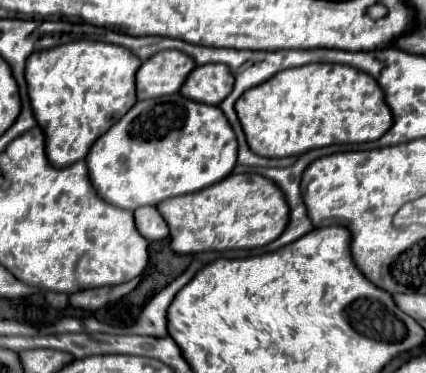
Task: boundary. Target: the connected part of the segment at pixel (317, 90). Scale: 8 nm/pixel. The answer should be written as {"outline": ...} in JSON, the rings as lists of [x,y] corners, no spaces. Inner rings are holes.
{"outline":[[[306,64],[280,72],[240,96],[236,114],[250,150],[268,158],[296,156],[330,144],[372,142],[386,134],[394,122],[378,82],[344,64]]]}

